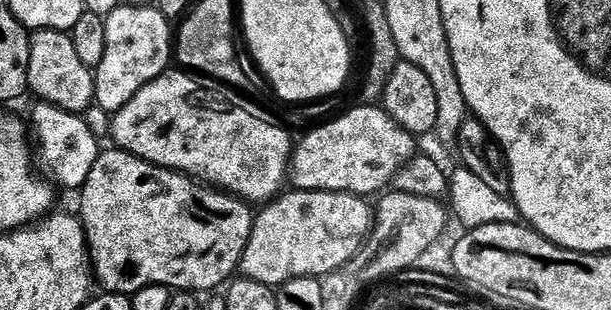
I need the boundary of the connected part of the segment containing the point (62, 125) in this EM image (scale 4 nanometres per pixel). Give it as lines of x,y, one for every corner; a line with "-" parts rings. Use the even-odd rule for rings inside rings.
36,103
32,109
32,121
30,120
35,140
36,137
40,140
40,149
38,145
39,164
41,161
48,168
47,176
57,186
60,184
62,188
73,189
73,191
84,188
86,179
90,175
90,171
94,171
94,163
102,152
102,146
96,142
91,127
84,120
85,118
79,113
68,113
64,109
43,103

